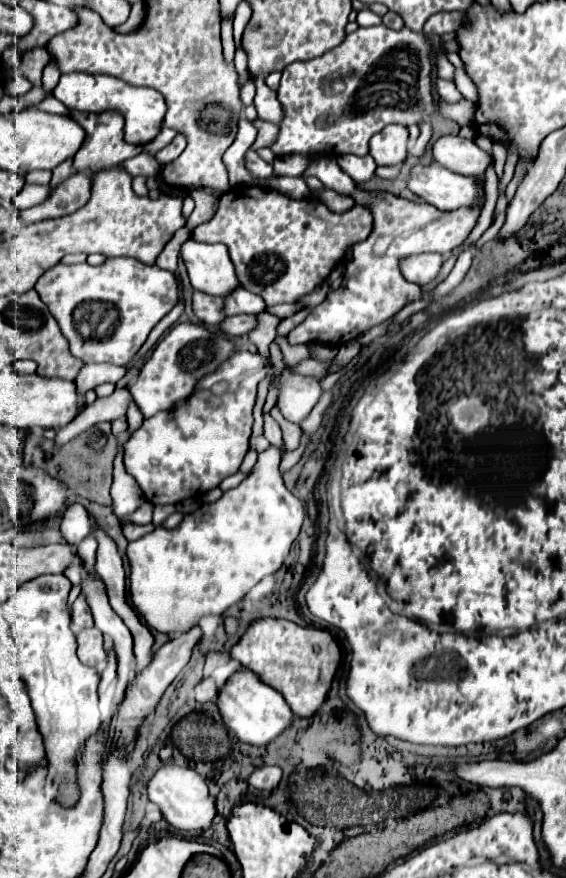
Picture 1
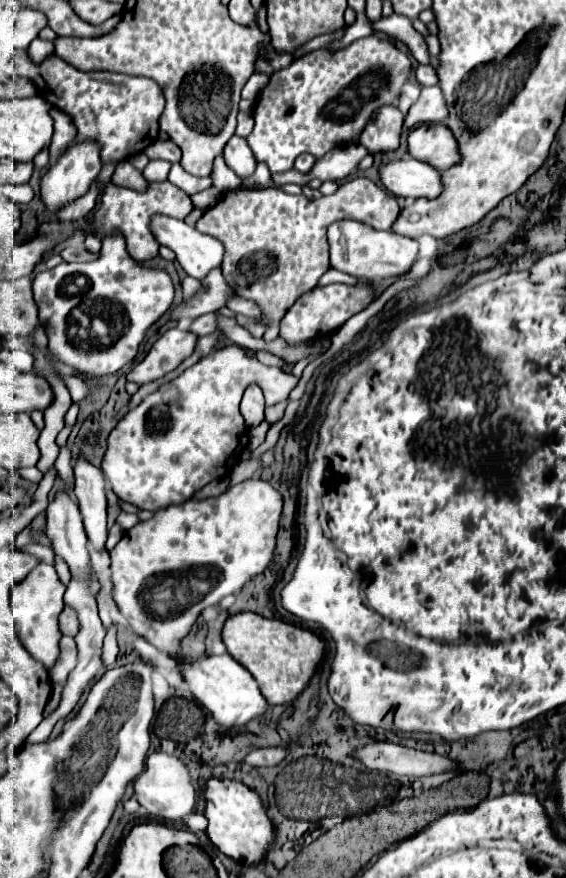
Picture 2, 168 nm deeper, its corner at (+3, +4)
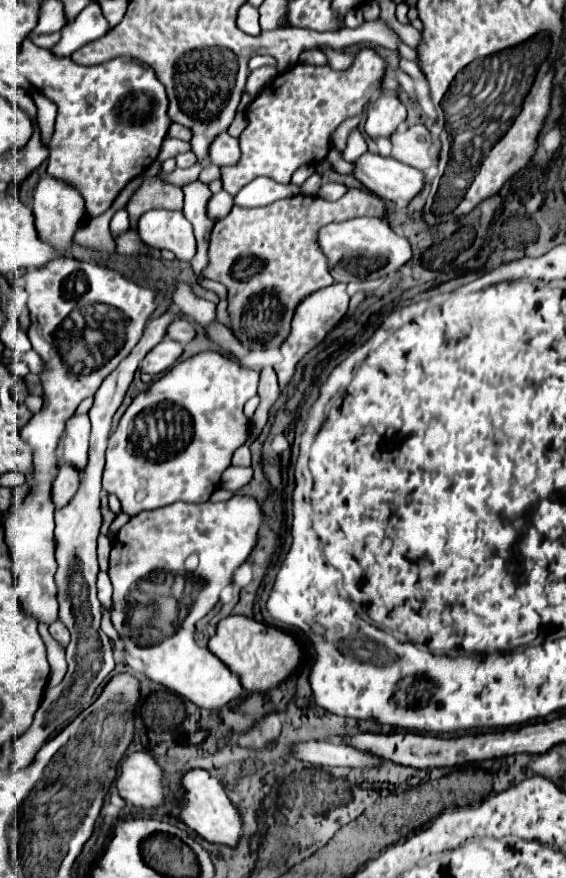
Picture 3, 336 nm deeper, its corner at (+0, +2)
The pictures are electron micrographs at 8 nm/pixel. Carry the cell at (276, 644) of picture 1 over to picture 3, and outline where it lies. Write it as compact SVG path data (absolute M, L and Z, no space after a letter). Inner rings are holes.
M244 616L220 620L216 634L208 640L208 650L240 678L242 688L248 692L266 692L278 686L302 660L302 650L290 634Z

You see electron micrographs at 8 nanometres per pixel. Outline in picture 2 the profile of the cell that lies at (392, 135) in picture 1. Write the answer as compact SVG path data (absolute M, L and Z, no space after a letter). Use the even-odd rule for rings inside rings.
M385 106L379 108L373 116L373 120L365 126L365 132L361 134L359 142L371 152L393 152L399 148L401 138L401 126L403 126L403 114L397 106Z

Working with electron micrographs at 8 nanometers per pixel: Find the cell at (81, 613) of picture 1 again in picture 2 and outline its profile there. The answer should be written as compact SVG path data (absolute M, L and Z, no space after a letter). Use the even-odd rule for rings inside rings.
M65 606L65 610L59 616L59 624L61 624L61 632L67 636L75 636L79 632L79 620L77 620L77 612L71 606Z

